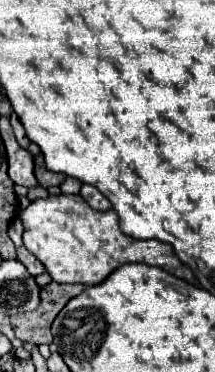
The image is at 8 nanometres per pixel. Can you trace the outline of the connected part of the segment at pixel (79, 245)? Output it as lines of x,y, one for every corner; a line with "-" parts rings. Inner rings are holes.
51,195
47,199
37,199
21,211
21,223
25,227
25,247
45,265
47,273
57,283
99,285
109,277
109,273
125,263
145,263
161,267
163,271
169,271
171,275
181,277
191,285
199,285
193,271
177,259
173,247
157,239
139,241
125,235
119,229
119,215
113,209
105,213
93,211
81,199
81,195

